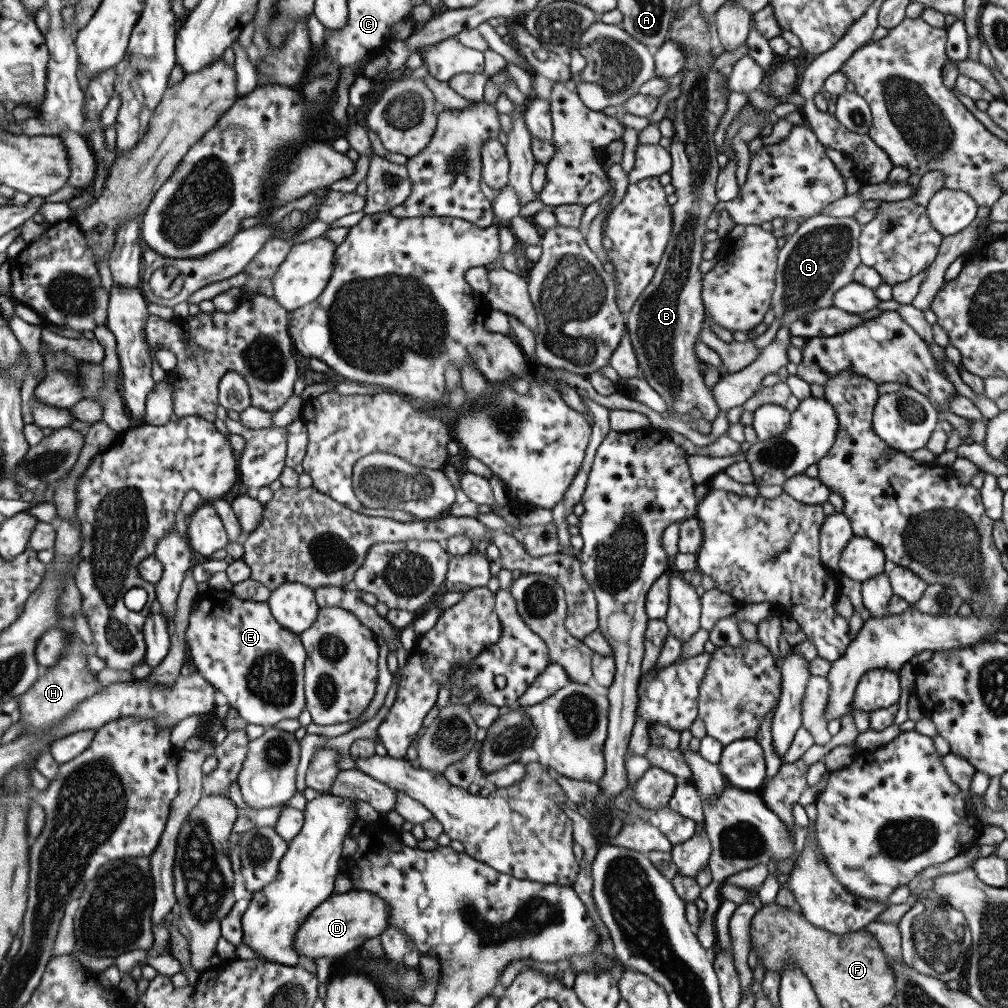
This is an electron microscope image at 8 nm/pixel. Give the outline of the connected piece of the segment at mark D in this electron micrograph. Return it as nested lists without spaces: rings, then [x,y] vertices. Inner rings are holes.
[[[370,892],[332,893],[307,913],[295,931],[292,947],[298,956],[313,960],[323,956],[336,960],[349,950],[360,947],[365,939],[377,937],[388,926],[388,916],[385,903]]]

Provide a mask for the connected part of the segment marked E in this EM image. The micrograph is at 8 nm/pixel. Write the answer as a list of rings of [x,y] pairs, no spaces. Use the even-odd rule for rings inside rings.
[[[206,587],[197,593],[197,602],[190,608],[185,632],[185,646],[189,648],[191,662],[199,675],[227,699],[237,714],[248,724],[270,725],[297,718],[304,706],[305,651],[295,633],[281,628],[271,618],[266,602],[237,599],[231,592],[211,590]]]

